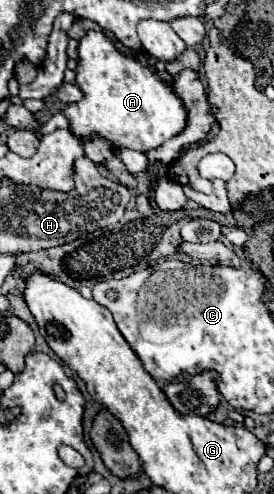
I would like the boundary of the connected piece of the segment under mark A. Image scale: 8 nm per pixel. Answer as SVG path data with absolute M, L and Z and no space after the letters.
M85 30L77 54L75 86L83 92L83 98L61 110L69 120L69 132L73 136L81 140L99 136L107 140L113 150L129 148L149 152L187 128L187 108L173 86L161 80L157 70L151 68L157 64L151 54L119 50L115 42L99 30Z

